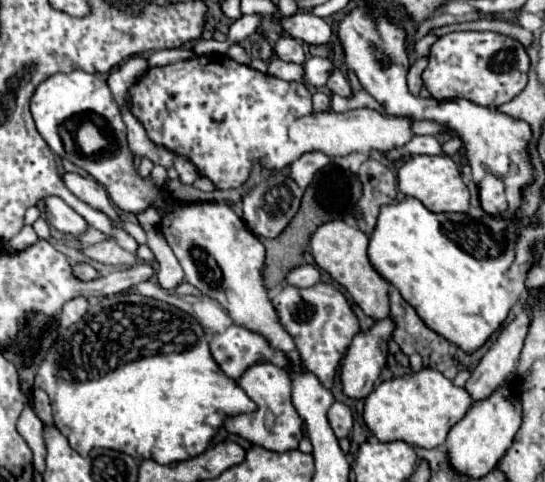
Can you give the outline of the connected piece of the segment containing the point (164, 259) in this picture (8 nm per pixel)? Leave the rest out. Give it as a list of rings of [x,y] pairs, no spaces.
[[[148,230],[148,246],[154,252],[154,258],[158,262],[158,286],[162,286],[164,290],[174,290],[182,280],[184,280],[184,272],[172,252],[172,248],[168,246],[168,242],[164,240],[164,236],[158,230]]]

